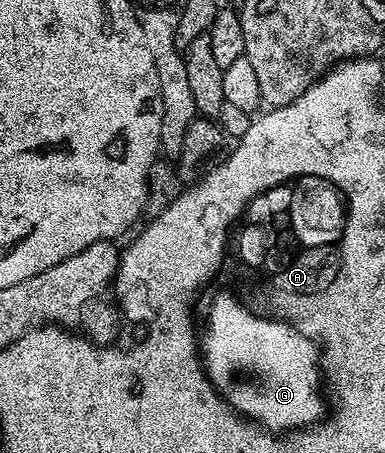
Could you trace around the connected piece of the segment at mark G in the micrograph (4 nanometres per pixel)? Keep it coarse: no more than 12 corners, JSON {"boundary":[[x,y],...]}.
{"boundary":[[216,294],[214,389],[275,435],[328,409],[318,346]]}

